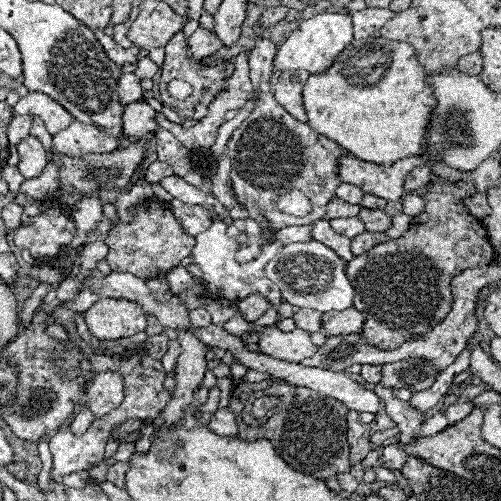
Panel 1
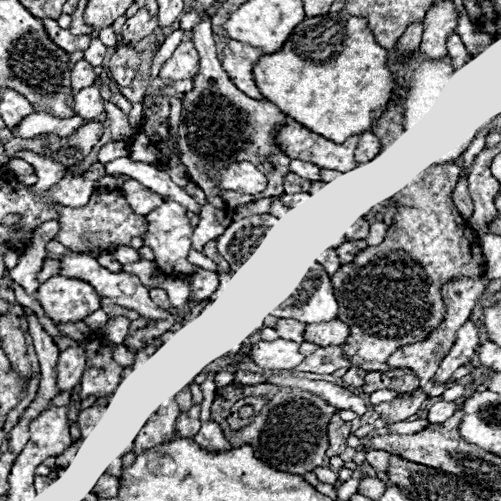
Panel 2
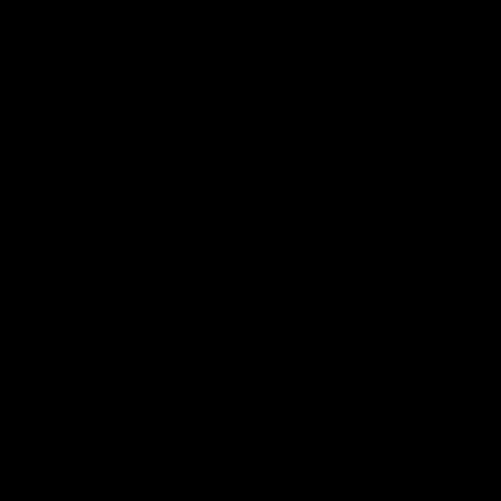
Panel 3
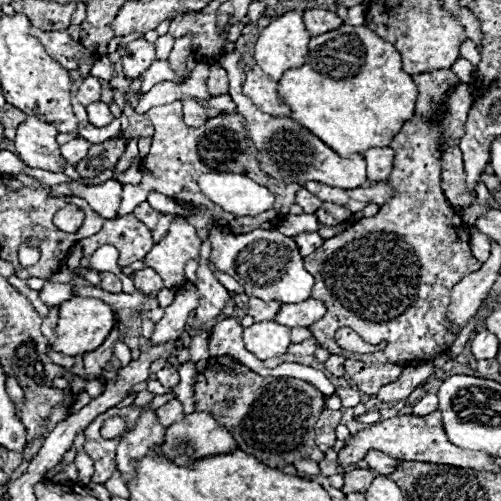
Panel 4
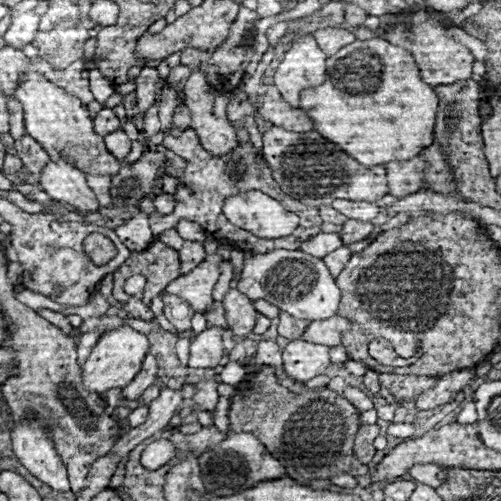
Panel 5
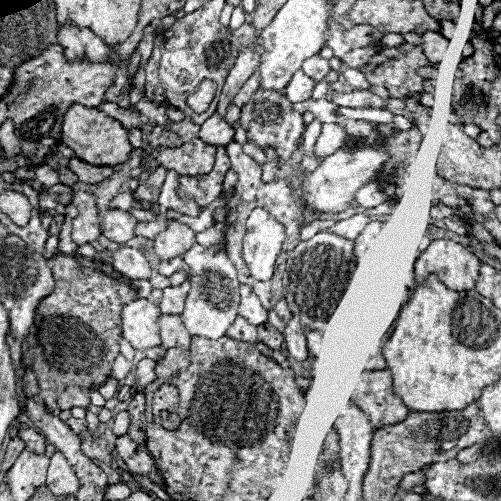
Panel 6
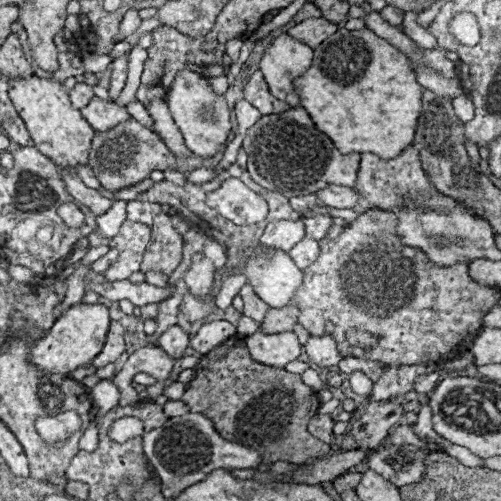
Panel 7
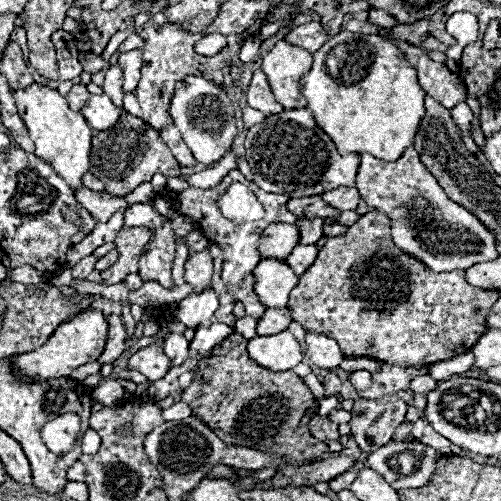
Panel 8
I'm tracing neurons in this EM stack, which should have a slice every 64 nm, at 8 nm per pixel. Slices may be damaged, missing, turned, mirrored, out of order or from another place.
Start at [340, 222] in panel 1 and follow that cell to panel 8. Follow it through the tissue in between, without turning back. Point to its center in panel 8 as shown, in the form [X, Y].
[278, 240]

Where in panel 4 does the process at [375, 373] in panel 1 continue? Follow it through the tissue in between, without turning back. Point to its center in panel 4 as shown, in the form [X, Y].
[335, 364]

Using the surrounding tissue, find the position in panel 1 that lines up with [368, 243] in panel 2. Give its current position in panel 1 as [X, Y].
[384, 237]

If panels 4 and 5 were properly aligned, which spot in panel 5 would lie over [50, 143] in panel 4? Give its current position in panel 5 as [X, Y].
[73, 175]

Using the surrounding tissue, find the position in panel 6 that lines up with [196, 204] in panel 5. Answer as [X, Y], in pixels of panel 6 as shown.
[259, 177]

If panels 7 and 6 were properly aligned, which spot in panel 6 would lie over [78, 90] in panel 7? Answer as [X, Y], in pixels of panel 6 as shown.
[317, 61]

